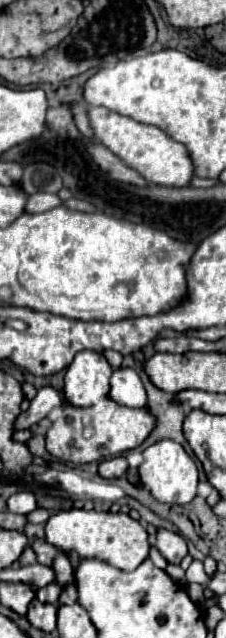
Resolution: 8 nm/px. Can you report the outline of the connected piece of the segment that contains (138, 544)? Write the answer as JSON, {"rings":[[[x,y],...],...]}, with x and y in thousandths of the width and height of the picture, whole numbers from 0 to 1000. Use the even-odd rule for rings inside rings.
{"rings":[[[292,799],[230,806],[204,818],[204,850],[274,862],[336,862],[354,875],[434,875],[531,893],[611,890],[655,875],[664,862],[655,834],[619,818],[584,815],[566,806],[425,799]]]}

